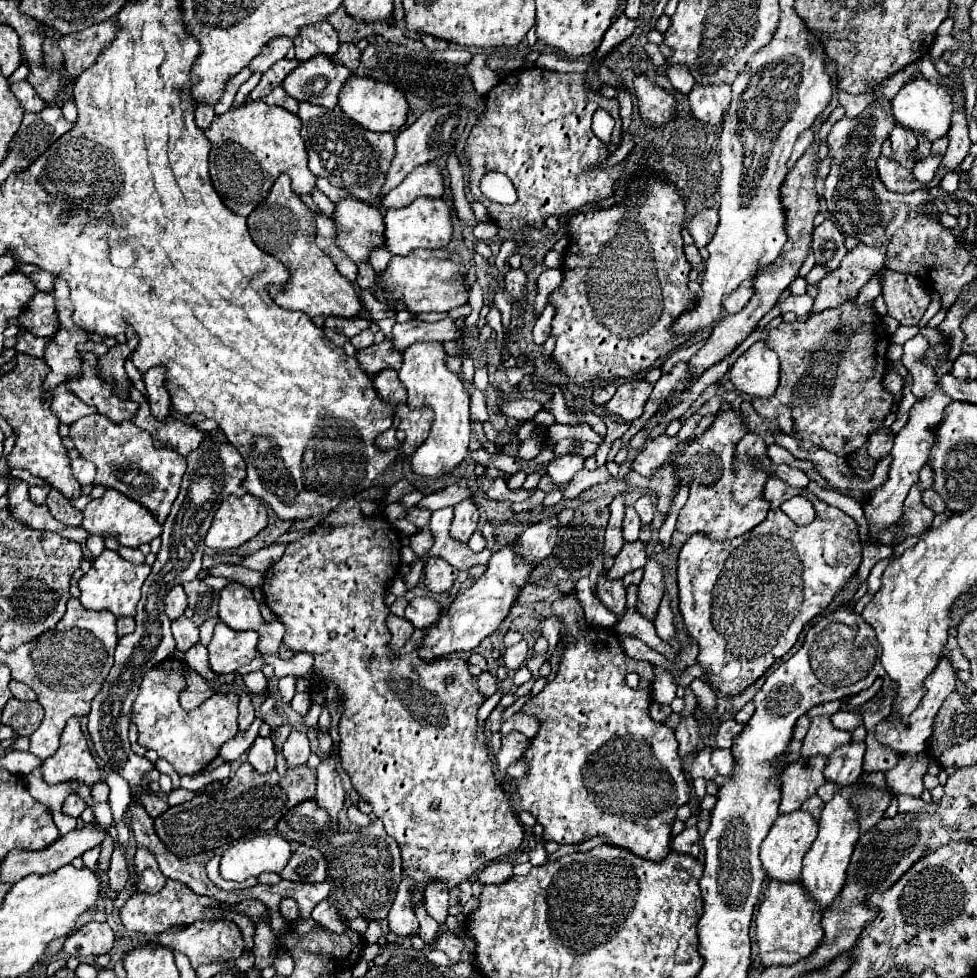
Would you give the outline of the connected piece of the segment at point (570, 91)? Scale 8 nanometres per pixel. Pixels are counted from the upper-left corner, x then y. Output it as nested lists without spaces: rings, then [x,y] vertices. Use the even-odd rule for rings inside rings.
[[[542,68],[514,70],[514,72],[510,72],[508,76],[504,76],[504,80],[500,80],[500,82],[484,96],[484,104],[486,104],[484,114],[482,114],[482,118],[478,120],[478,126],[472,130],[472,134],[470,134],[470,138],[468,138],[466,156],[468,156],[468,160],[470,160],[470,190],[472,190],[472,194],[474,194],[474,198],[484,204],[484,208],[488,210],[488,214],[490,214],[490,218],[492,218],[492,222],[494,222],[496,226],[502,226],[502,228],[506,228],[506,230],[510,230],[510,228],[522,228],[522,226],[540,230],[540,228],[544,226],[546,218],[550,218],[550,216],[566,216],[568,212],[572,212],[572,210],[576,210],[576,208],[580,208],[580,206],[584,206],[584,204],[588,204],[588,202],[598,202],[598,200],[610,198],[610,196],[614,194],[614,186],[616,186],[616,182],[618,182],[618,178],[620,178],[622,164],[606,166],[606,168],[604,168],[604,162],[606,162],[608,156],[610,156],[610,154],[608,154],[608,144],[594,136],[594,132],[592,132],[592,114],[594,114],[598,108],[602,108],[602,110],[606,110],[606,112],[616,120],[616,126],[614,126],[610,144],[618,146],[620,140],[622,140],[622,120],[620,120],[620,114],[618,114],[620,106],[618,106],[618,100],[616,100],[616,98],[606,98],[606,96],[602,96],[600,92],[590,92],[590,90],[586,90],[586,88],[584,88],[584,74],[562,74],[562,72],[542,70]],[[488,170],[498,170],[498,172],[506,174],[506,176],[514,182],[514,186],[516,186],[516,190],[518,190],[518,202],[516,202],[516,204],[512,204],[512,206],[502,206],[502,204],[496,204],[496,202],[492,202],[492,200],[488,200],[488,198],[480,192],[480,180],[482,180],[482,176],[484,176]]]

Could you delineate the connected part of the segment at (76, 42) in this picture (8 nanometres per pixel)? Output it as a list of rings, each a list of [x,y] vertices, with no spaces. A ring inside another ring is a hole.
[[[118,16],[102,20],[90,28],[84,28],[78,34],[68,34],[58,40],[58,48],[64,54],[66,72],[72,78],[78,78],[86,68],[96,62],[96,58],[104,52],[104,48],[116,38],[118,32]]]

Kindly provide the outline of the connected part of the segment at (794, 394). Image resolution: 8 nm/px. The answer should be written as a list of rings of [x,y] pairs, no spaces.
[[[854,298],[836,308],[814,314],[806,322],[782,322],[772,328],[766,338],[768,348],[774,350],[780,360],[780,384],[768,402],[754,400],[754,410],[760,418],[774,422],[780,432],[794,436],[796,440],[810,440],[836,456],[854,454],[868,442],[868,436],[882,426],[894,404],[894,394],[884,386],[890,346],[888,338],[890,334],[886,332],[882,318],[878,318],[874,304],[858,306]]]

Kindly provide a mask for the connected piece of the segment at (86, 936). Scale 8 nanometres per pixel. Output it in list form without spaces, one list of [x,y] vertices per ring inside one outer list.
[[[90,922],[86,926],[80,928],[80,932],[72,934],[66,944],[64,944],[64,952],[76,958],[86,958],[86,956],[96,956],[96,954],[108,954],[114,946],[114,932],[112,928],[102,922]]]

